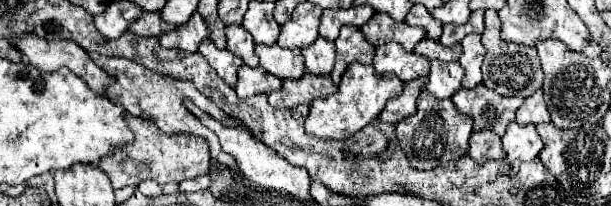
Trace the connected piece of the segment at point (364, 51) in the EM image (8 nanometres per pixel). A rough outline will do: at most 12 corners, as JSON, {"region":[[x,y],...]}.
{"region":[[341,27],[337,61],[331,73],[339,85],[343,71],[353,61],[371,65],[375,47],[361,29]]}

